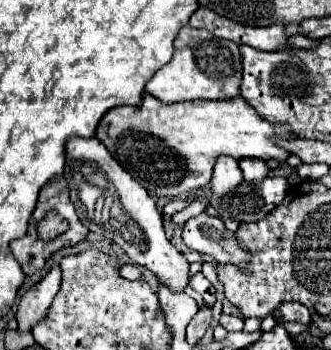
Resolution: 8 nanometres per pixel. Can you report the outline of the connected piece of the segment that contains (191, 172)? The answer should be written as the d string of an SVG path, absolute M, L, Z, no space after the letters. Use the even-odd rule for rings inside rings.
M144 94L140 106L118 106L108 110L96 130L96 138L104 142L118 164L128 170L136 182L150 194L174 198L206 186L218 156L276 160L284 164L290 156L278 146L278 138L296 140L288 124L272 124L262 118L244 98L230 100L190 100L162 104L154 96Z

